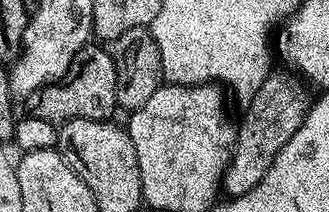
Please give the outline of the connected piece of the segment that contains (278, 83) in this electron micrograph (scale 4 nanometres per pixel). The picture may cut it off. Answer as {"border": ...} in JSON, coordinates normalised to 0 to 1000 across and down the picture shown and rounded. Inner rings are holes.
{"border":[[[818,344],[809,382],[796,382],[796,420],[772,439],[772,458],[739,509],[742,547],[723,561],[705,759],[681,802],[675,901],[684,925],[733,920],[772,892],[772,873],[809,835],[809,797],[833,778],[833,741],[845,741],[857,684],[869,684],[869,665],[906,627],[918,571],[936,542],[942,462],[921,410],[927,396],[897,349],[839,349]]]}

